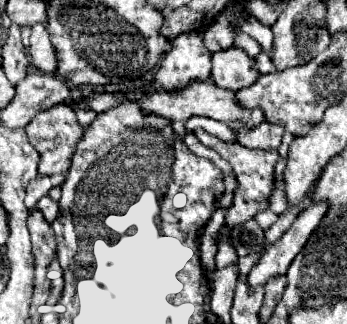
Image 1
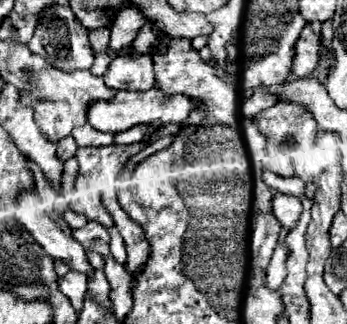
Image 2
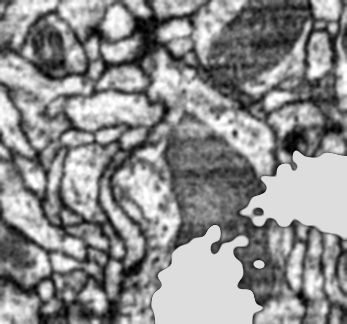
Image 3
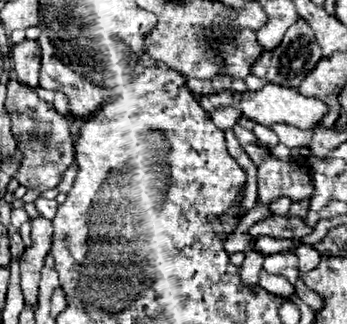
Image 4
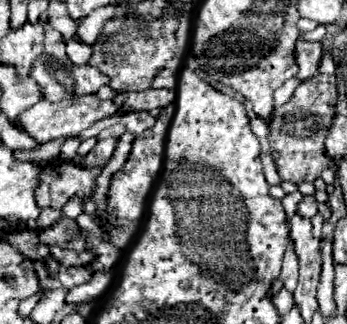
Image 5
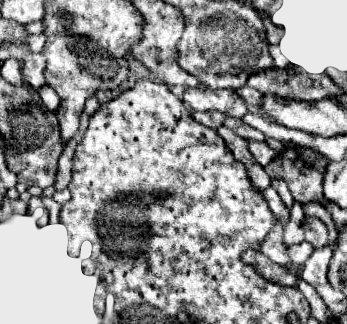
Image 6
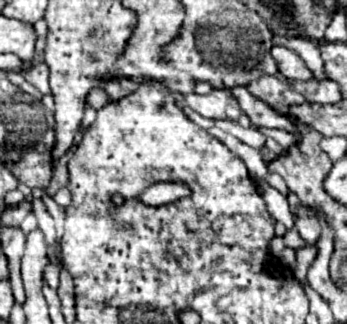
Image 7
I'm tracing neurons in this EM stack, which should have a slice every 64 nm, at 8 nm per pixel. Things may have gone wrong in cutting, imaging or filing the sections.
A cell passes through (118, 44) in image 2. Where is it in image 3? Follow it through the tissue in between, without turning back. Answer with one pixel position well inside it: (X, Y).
(117, 25)

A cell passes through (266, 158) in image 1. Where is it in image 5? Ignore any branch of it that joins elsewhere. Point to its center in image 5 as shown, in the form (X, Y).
(60, 180)

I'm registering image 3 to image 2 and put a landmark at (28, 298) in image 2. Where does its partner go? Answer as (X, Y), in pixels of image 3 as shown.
(26, 297)

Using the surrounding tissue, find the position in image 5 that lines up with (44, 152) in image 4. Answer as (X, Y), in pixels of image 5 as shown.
(294, 142)

